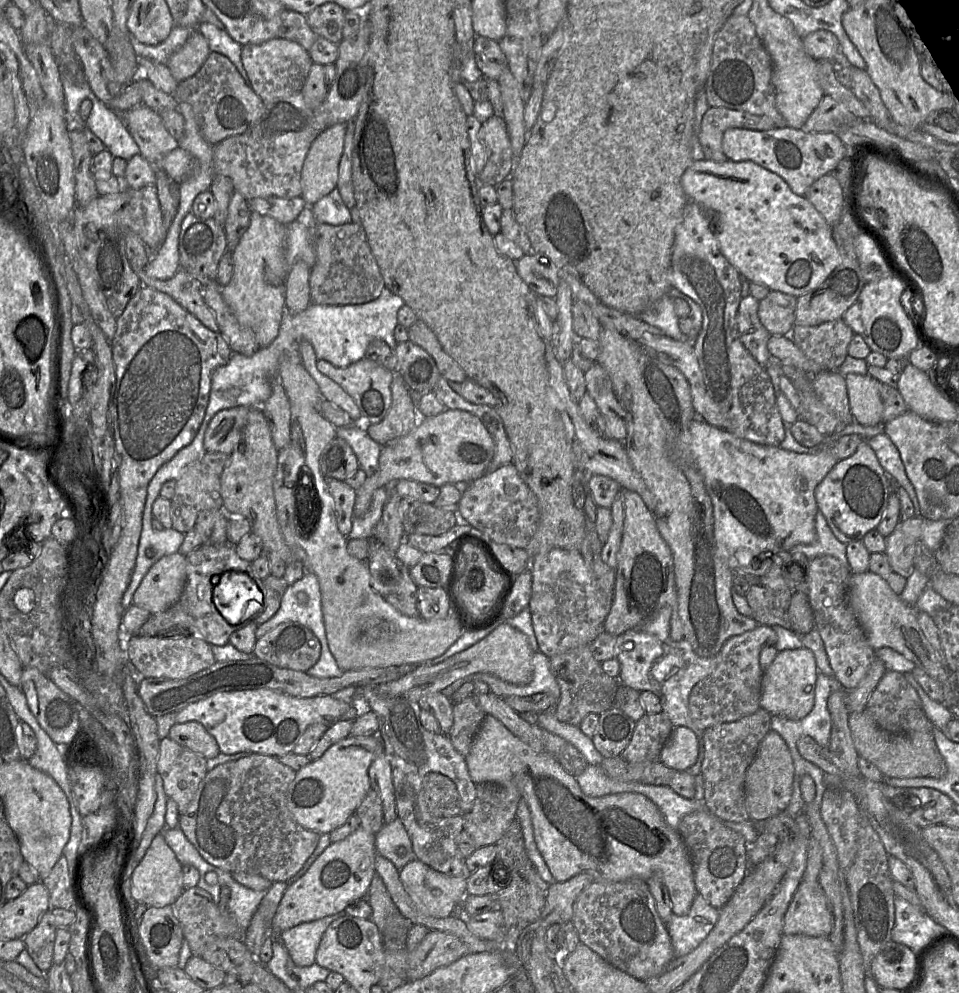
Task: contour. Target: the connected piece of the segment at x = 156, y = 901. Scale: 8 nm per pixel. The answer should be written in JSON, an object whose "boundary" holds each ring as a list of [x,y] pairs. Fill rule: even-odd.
{"boundary":[[[158,833],[132,873],[130,892],[133,899],[137,903],[145,904],[148,907],[160,908],[173,905],[185,890],[182,868],[182,864],[166,843],[162,833]]]}

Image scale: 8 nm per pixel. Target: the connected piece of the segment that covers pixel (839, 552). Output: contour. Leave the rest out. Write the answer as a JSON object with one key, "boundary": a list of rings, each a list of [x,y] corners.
{"boundary":[[[820,510],[815,515],[815,540],[810,544],[795,545],[790,552],[801,554],[808,560],[819,556],[833,556],[843,565],[847,565],[846,545],[840,542],[830,529]]]}

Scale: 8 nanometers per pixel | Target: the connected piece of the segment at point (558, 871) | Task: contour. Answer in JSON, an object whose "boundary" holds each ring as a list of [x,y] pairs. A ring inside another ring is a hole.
{"boundary":[[[491,715],[485,716],[482,725],[471,745],[470,751],[465,757],[465,761],[471,780],[476,785],[483,783],[493,783],[502,786],[508,783],[513,783],[517,786],[521,794],[521,798],[526,801],[530,810],[535,843],[550,870],[554,882],[566,882],[578,874],[589,874],[593,877],[595,882],[606,883],[622,882],[630,879],[640,879],[647,881],[651,876],[660,874],[669,892],[672,913],[677,916],[685,916],[688,914],[693,900],[698,894],[694,882],[693,864],[689,852],[678,831],[672,829],[666,823],[659,808],[649,798],[642,794],[631,792],[609,794],[602,797],[587,796],[581,790],[576,778],[568,773],[551,754],[544,751],[537,752],[533,750],[528,744],[524,743],[517,736],[515,736],[500,720]]]}

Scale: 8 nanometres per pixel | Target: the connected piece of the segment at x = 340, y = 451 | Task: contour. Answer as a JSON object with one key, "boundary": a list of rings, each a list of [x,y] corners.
{"boundary":[[[338,436],[324,448],[319,462],[321,472],[326,479],[333,478],[345,481],[359,468],[359,462],[354,451],[345,440]]]}

